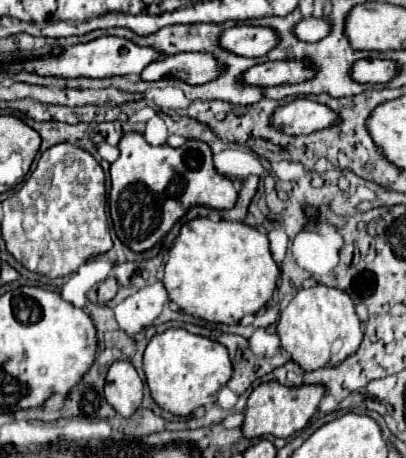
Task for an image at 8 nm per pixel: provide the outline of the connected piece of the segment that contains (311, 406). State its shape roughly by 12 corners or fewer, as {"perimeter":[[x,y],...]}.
{"perimeter":[[325,384],[253,388],[243,434],[287,438],[327,394]]}

